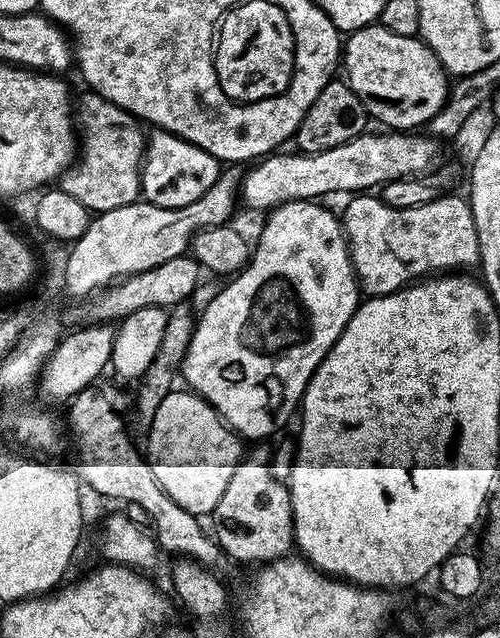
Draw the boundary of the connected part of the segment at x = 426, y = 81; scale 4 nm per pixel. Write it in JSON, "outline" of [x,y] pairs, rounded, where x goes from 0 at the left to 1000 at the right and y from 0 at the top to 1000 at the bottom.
{"outline":[[[732,39],[710,45],[686,66],[684,102],[690,125],[728,161],[734,179],[784,205],[828,205],[832,199],[858,194],[858,190],[888,165],[900,138],[900,124],[878,99],[876,88],[836,58],[790,55],[766,39]]]}

